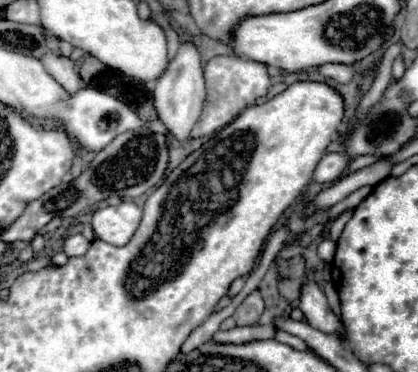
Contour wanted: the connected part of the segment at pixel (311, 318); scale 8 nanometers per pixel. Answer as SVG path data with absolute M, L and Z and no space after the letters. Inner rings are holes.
M306 282L306 284L302 286L300 310L304 312L304 318L306 318L306 322L308 322L312 328L342 338L342 334L344 334L344 324L342 324L340 318L330 310L324 292L322 292L314 282Z

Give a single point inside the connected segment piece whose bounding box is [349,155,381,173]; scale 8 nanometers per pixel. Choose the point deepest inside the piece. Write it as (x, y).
(363, 161)

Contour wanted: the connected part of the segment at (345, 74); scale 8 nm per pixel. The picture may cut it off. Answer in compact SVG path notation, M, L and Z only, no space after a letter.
M322 64L318 70L320 70L320 74L324 78L332 78L336 82L350 82L354 66L346 66L346 64Z

